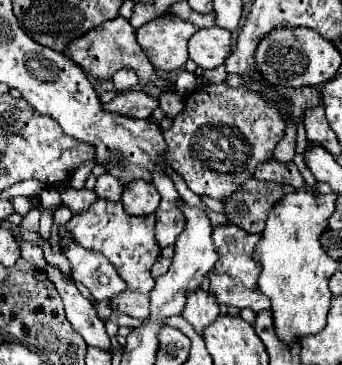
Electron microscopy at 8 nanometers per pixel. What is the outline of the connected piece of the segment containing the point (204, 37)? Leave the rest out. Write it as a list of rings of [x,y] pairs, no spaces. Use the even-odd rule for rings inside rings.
[[[219,26],[201,28],[189,40],[189,58],[201,68],[215,68],[231,54],[231,32]]]

